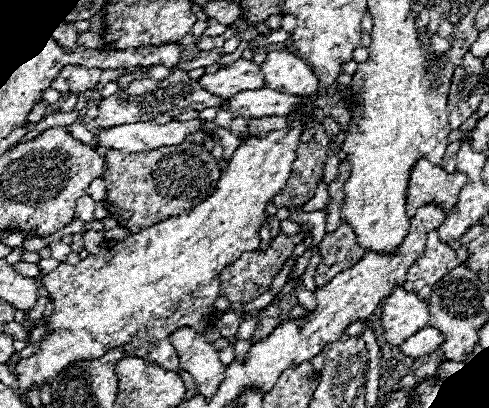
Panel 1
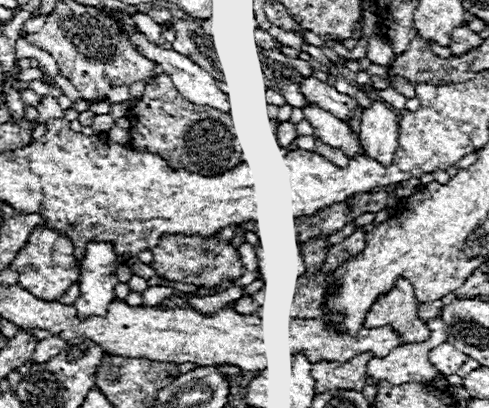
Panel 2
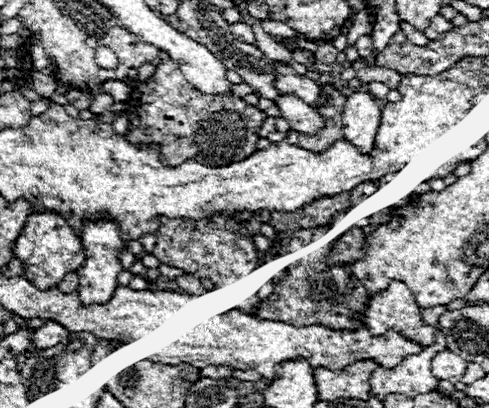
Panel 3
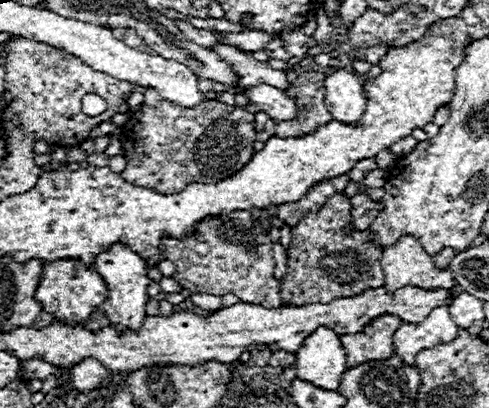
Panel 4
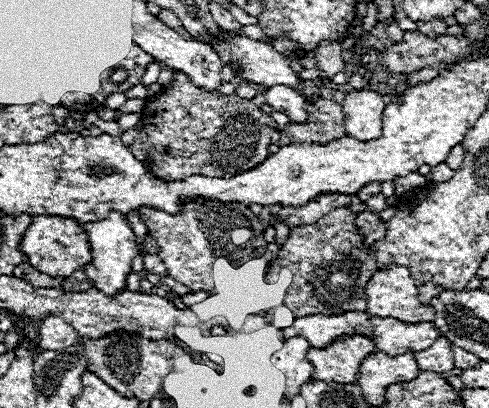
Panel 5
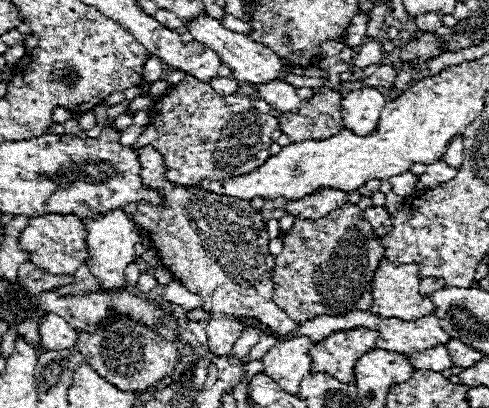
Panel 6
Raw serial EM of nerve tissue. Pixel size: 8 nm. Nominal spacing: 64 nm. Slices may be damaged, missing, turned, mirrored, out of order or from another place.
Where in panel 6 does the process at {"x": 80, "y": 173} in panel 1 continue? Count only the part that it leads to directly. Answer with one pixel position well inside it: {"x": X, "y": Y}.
{"x": 81, "y": 57}

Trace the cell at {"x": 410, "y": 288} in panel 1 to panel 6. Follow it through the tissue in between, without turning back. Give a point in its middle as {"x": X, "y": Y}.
{"x": 337, "y": 357}

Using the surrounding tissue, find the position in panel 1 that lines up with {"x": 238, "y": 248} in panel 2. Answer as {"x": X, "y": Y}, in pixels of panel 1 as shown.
{"x": 281, "y": 228}

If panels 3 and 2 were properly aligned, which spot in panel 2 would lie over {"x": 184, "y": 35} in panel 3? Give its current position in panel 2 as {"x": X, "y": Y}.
{"x": 170, "y": 46}

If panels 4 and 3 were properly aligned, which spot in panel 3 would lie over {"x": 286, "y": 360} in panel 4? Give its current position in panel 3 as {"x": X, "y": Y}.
{"x": 260, "y": 375}

